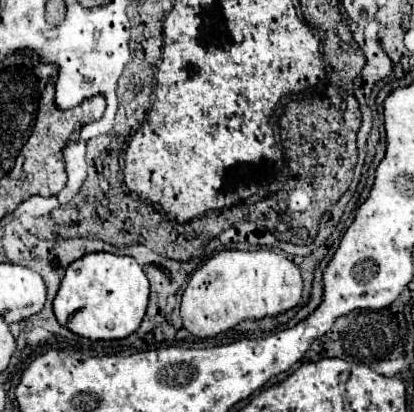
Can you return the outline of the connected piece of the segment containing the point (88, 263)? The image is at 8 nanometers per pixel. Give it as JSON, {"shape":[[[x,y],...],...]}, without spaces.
{"shape":[[[89,253],[75,259],[61,279],[53,301],[57,321],[87,339],[123,339],[143,321],[149,301],[149,281],[141,265],[127,255]]]}

